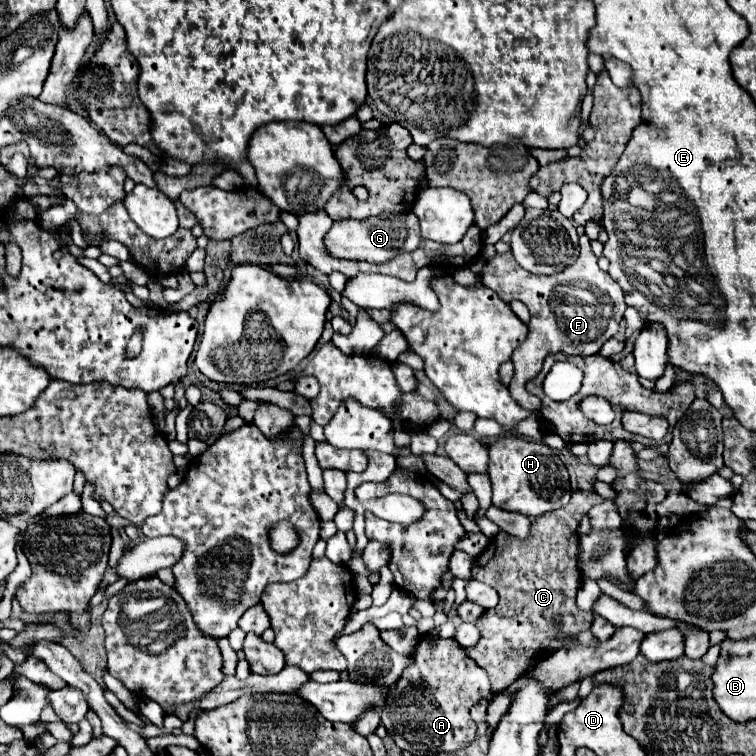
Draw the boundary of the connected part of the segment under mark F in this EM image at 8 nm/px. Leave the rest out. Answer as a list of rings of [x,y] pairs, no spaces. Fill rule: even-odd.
[[[586,234],[580,236],[580,256],[578,260],[564,268],[564,272],[556,272],[550,276],[536,276],[520,268],[520,264],[514,260],[512,252],[496,254],[494,258],[486,260],[484,270],[480,272],[480,282],[494,290],[504,302],[520,300],[530,310],[530,322],[528,322],[528,336],[520,348],[512,354],[514,362],[514,378],[510,382],[510,392],[520,406],[528,408],[530,412],[540,410],[540,400],[526,392],[526,382],[534,380],[542,368],[542,362],[548,354],[598,354],[602,344],[612,338],[618,332],[618,324],[624,316],[626,302],[624,292],[616,280],[612,280],[606,272],[598,268],[596,256],[590,250],[590,240]],[[574,296],[596,296],[594,304],[578,304],[574,302]]]

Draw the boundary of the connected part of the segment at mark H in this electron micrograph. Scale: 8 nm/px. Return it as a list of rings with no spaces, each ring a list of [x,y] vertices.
[[[514,436],[500,438],[488,450],[488,476],[492,482],[492,504],[506,512],[536,518],[564,508],[570,502],[568,470],[554,450],[542,442],[530,442]]]

